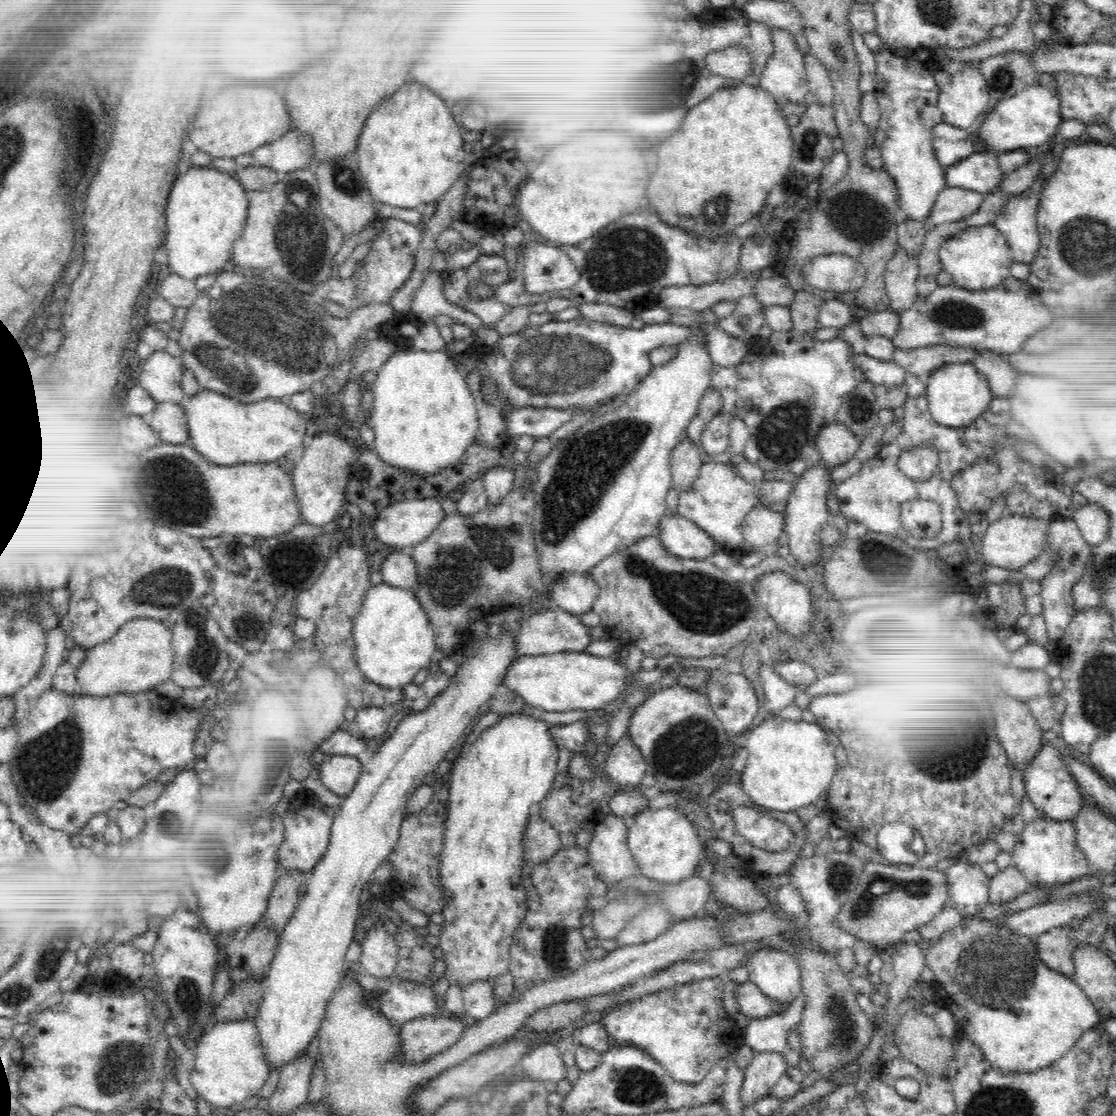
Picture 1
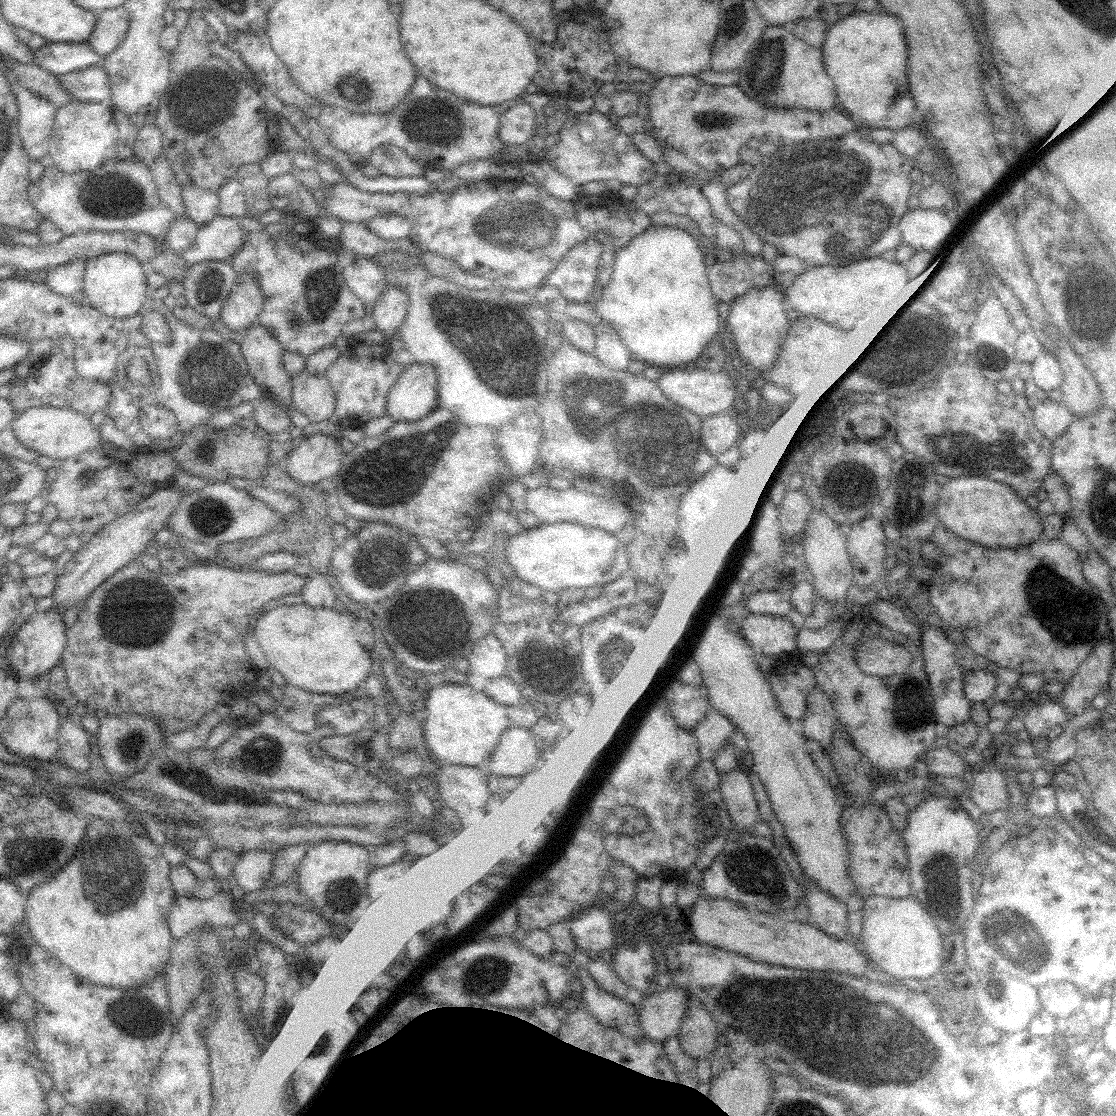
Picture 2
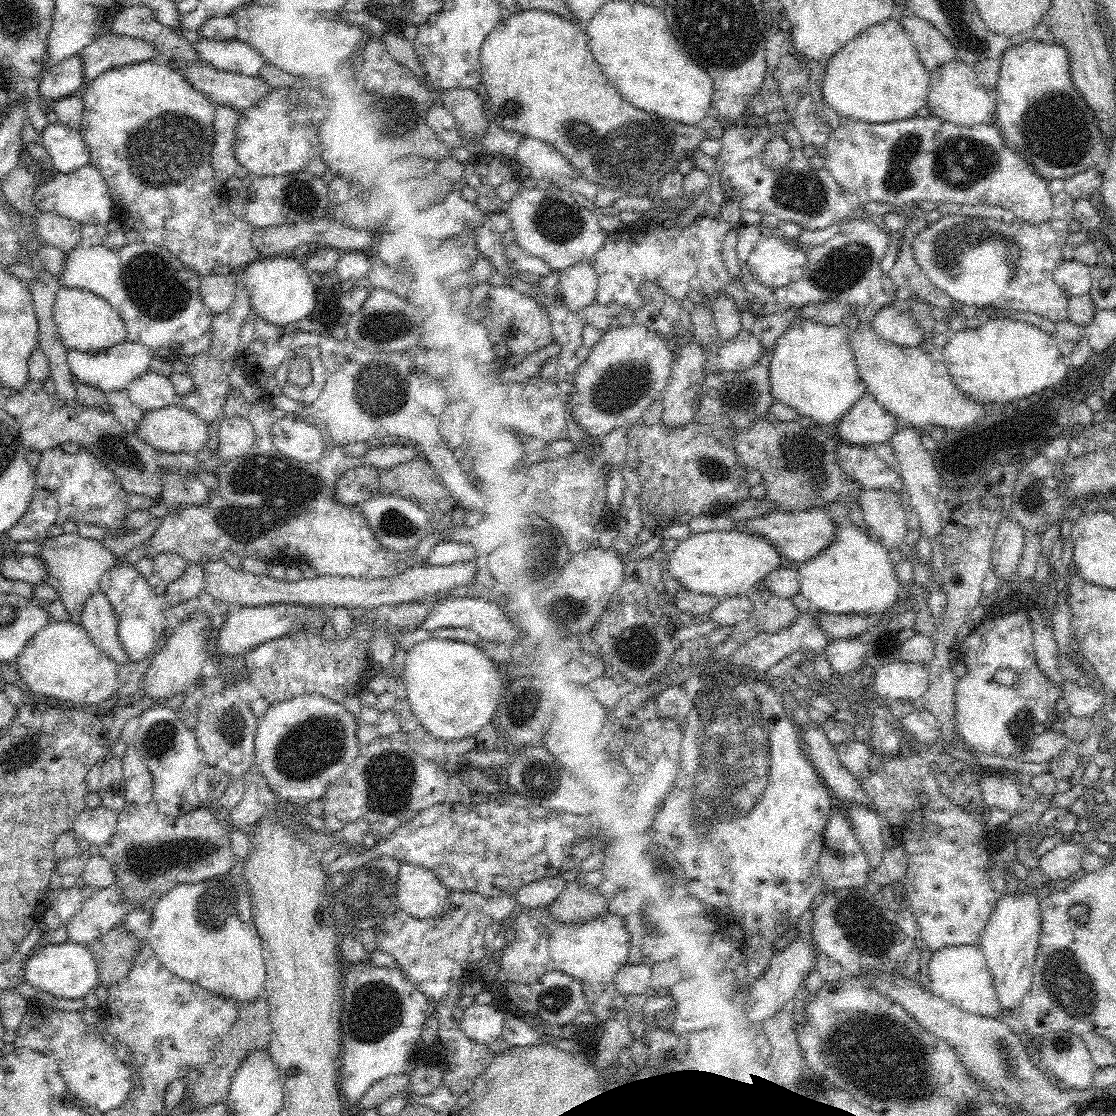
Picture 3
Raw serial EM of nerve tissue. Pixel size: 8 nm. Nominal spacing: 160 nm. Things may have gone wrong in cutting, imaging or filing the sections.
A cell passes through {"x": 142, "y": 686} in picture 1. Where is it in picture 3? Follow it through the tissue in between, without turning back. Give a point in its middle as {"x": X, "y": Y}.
{"x": 1106, "y": 555}

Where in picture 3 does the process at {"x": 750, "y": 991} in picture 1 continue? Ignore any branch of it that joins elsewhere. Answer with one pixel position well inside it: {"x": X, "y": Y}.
{"x": 542, "y": 893}

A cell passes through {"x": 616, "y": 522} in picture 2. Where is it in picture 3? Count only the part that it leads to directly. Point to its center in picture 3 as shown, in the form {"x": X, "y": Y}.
{"x": 799, "y": 536}

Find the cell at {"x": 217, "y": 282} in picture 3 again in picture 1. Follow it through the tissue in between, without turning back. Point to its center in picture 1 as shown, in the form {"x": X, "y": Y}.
{"x": 1001, "y": 377}

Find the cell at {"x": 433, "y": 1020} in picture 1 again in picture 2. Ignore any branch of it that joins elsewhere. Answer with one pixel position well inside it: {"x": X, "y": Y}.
{"x": 764, "y": 937}

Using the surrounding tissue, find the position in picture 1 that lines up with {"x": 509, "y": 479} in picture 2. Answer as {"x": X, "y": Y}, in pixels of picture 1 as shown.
{"x": 584, "y": 604}

